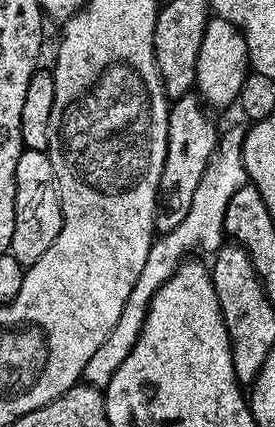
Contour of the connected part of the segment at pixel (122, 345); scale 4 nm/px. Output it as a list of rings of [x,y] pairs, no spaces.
[[[237,118],[228,129],[223,129],[216,145],[216,153],[208,164],[206,174],[202,174],[202,182],[198,182],[198,190],[194,194],[194,206],[190,206],[190,214],[186,214],[186,222],[182,226],[174,226],[172,232],[161,232],[155,237],[150,246],[150,254],[146,254],[146,266],[142,266],[142,274],[138,274],[138,282],[134,282],[134,290],[130,290],[130,298],[118,326],[98,346],[94,358],[86,362],[83,383],[90,384],[101,390],[107,388],[110,378],[126,362],[126,354],[134,350],[134,342],[138,342],[138,334],[146,322],[146,314],[154,294],[166,283],[178,270],[178,266],[193,255],[192,248],[201,244],[208,254],[215,253],[221,244],[225,243],[226,233],[224,219],[226,218],[226,206],[230,206],[230,198],[234,198],[237,190],[242,190],[244,184],[249,183],[244,165],[244,139],[248,133],[249,125],[243,119]]]

